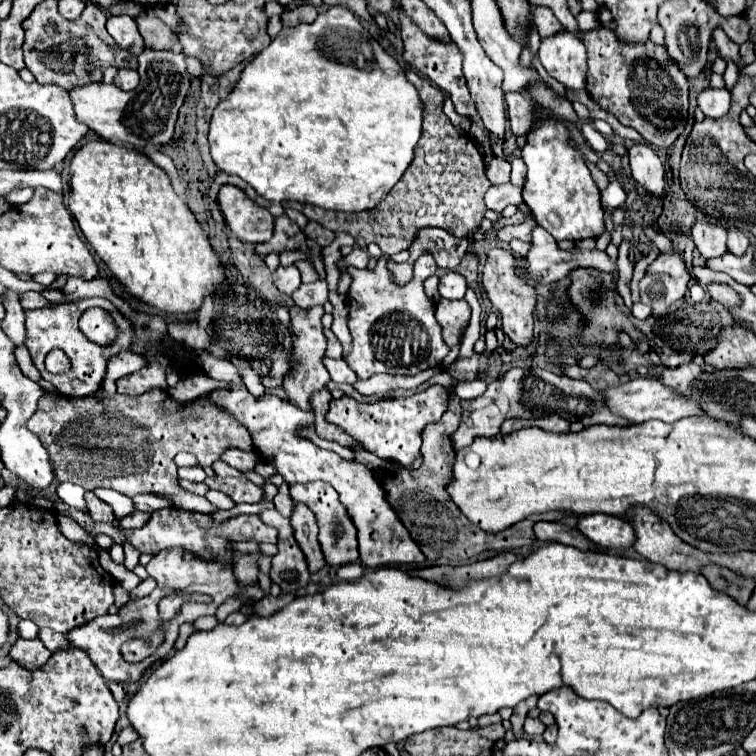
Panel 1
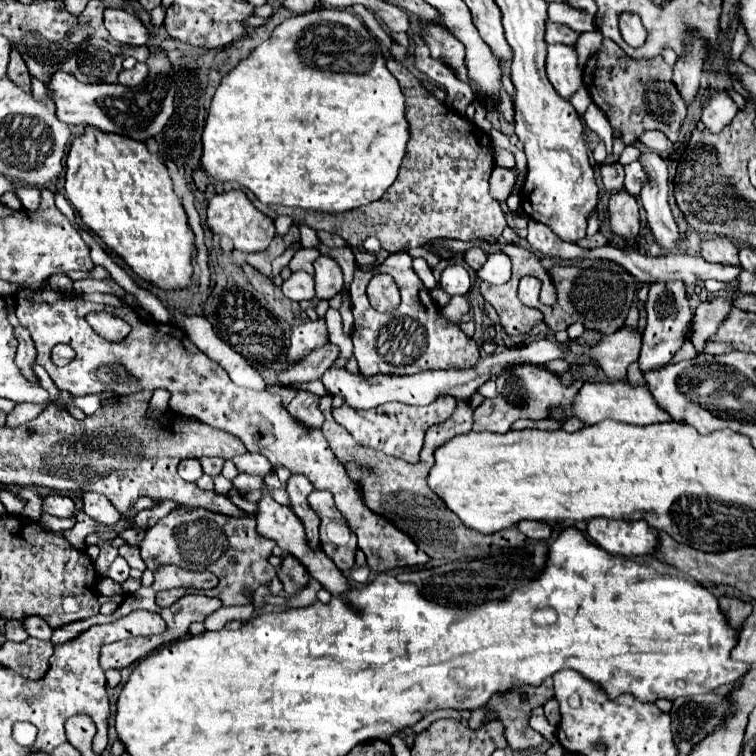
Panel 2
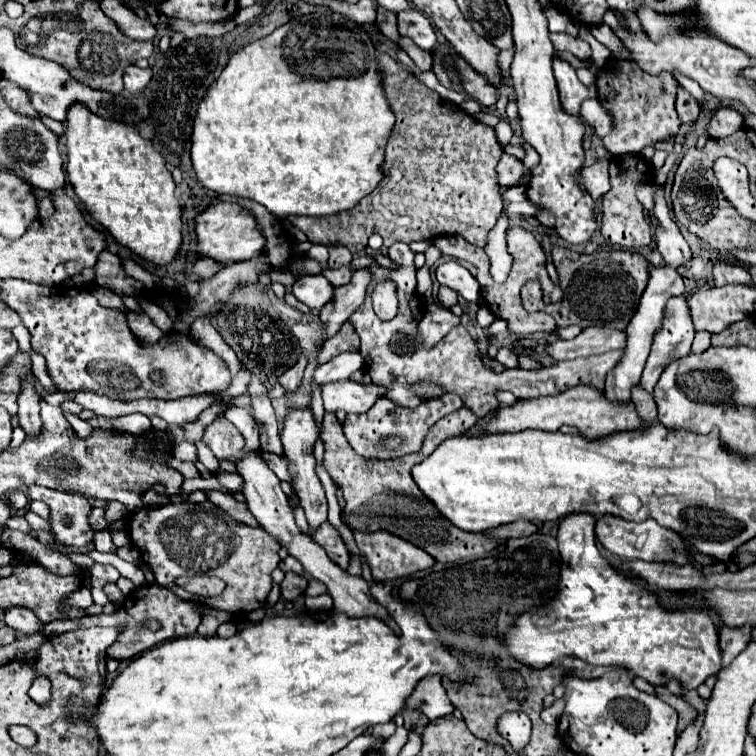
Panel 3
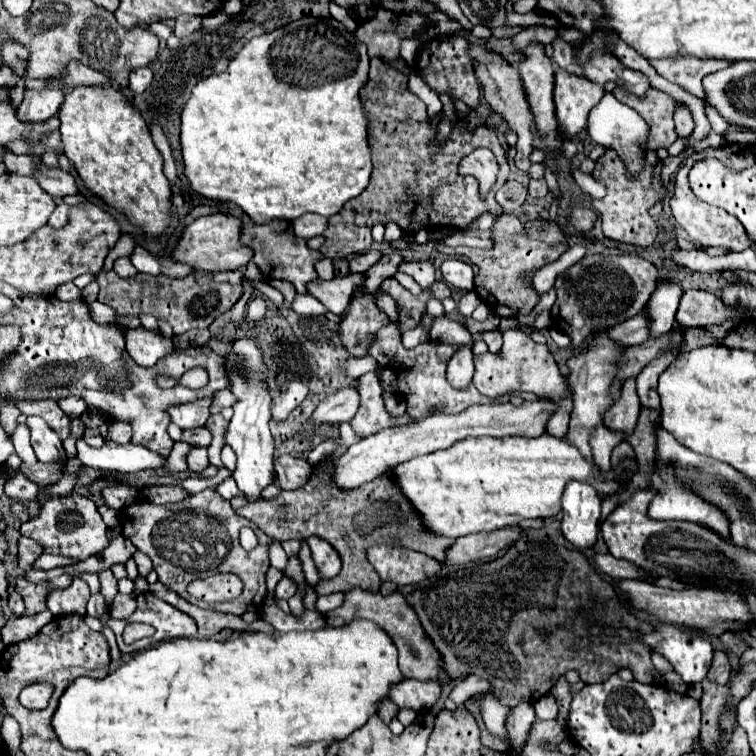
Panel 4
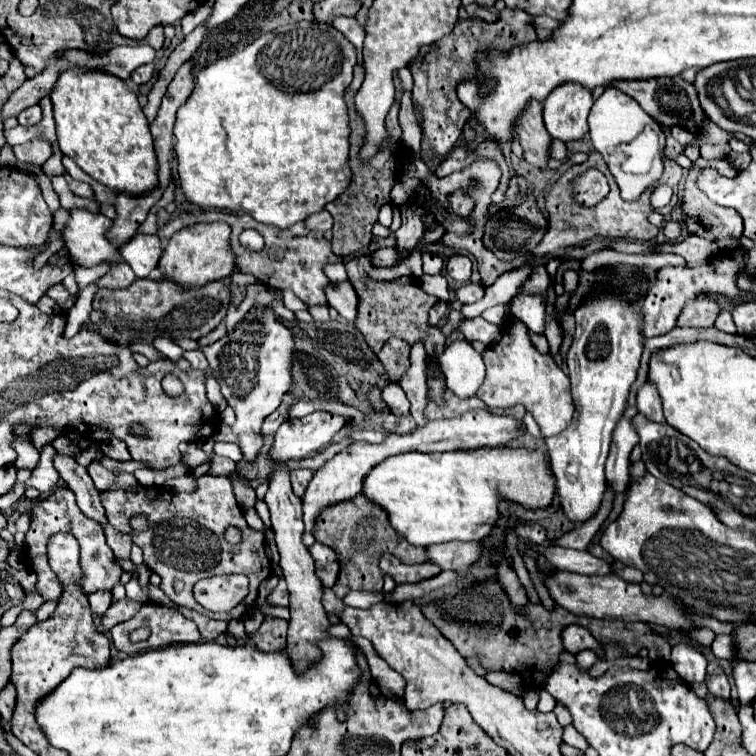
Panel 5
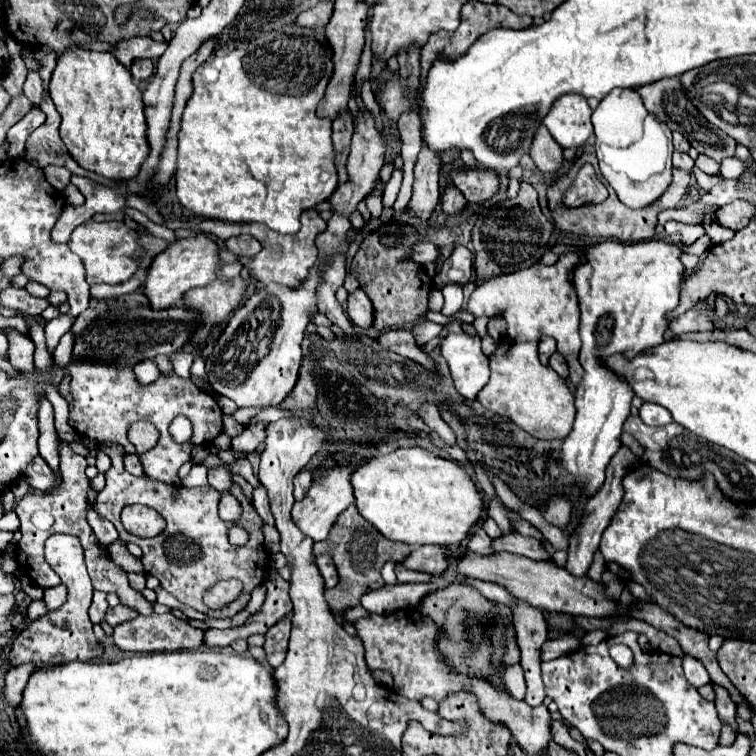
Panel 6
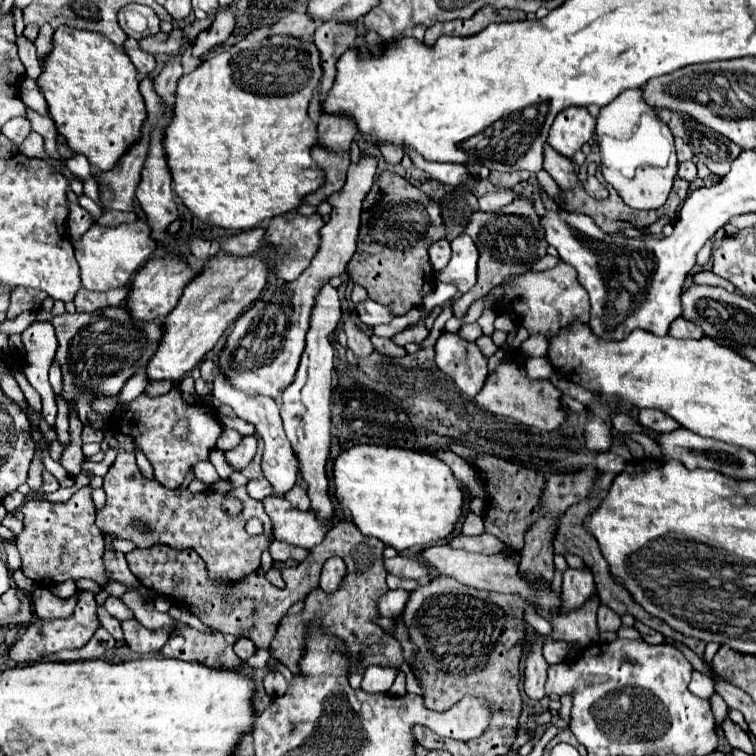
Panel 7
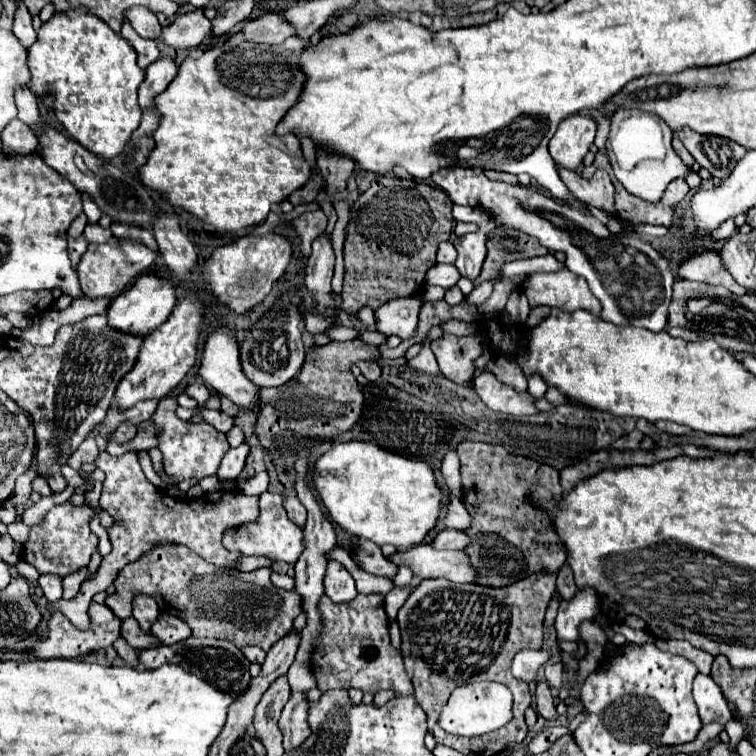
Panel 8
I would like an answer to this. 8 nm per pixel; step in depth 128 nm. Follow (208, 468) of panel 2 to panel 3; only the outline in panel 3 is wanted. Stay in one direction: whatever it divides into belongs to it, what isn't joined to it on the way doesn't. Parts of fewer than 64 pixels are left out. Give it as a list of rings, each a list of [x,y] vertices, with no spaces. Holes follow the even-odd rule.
[[[228,408],[224,412],[224,417],[230,420],[246,438],[246,448],[244,450],[250,450],[250,448],[258,448],[258,426],[252,418],[252,412],[246,410],[246,408]],[[180,442],[172,448],[172,456],[178,460],[188,460],[194,462],[196,460],[196,448],[190,442]]]

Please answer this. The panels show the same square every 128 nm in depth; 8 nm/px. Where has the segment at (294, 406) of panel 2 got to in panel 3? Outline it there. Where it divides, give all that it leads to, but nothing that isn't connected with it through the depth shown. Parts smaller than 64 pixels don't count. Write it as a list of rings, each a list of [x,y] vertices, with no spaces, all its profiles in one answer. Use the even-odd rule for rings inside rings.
[[[294,410],[286,416],[286,422],[284,422],[284,432],[282,432],[282,444],[284,444],[284,454],[288,456],[290,460],[290,472],[292,472],[292,478],[294,478],[294,490],[298,494],[298,500],[300,500],[300,506],[304,508],[306,512],[306,518],[308,518],[308,524],[310,528],[318,528],[322,522],[326,522],[326,516],[328,516],[328,502],[326,502],[326,496],[324,496],[324,488],[314,472],[314,466],[316,466],[316,460],[314,460],[314,454],[312,454],[312,448],[314,448],[314,442],[318,438],[318,428],[314,424],[314,418],[312,418],[312,412],[310,410]]]

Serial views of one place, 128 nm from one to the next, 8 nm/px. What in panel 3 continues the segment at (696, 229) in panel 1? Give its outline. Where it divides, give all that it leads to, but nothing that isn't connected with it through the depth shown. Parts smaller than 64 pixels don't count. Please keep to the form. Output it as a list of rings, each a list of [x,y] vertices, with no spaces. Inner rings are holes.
[[[720,264],[714,268],[714,280],[716,286],[726,286],[726,284],[752,284],[752,278],[746,270],[746,266],[742,264]]]

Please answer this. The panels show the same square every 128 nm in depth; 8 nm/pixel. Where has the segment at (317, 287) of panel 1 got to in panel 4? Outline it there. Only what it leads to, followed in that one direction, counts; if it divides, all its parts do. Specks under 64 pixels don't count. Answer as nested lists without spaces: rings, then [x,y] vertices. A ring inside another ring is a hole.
[[[366,250],[364,254],[356,256],[354,260],[350,260],[350,272],[366,272],[368,268],[372,268],[378,260],[382,258],[380,250]]]

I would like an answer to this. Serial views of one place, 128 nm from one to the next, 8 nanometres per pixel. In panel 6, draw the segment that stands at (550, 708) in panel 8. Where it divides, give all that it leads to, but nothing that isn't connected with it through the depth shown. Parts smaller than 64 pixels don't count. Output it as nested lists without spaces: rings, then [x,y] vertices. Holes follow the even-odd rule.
[[[518,600],[514,612],[514,628],[516,628],[516,642],[520,646],[522,658],[520,666],[526,676],[526,698],[524,702],[530,706],[538,706],[546,694],[542,684],[542,670],[540,670],[540,648],[548,640],[546,622],[540,610],[532,608],[530,604]]]

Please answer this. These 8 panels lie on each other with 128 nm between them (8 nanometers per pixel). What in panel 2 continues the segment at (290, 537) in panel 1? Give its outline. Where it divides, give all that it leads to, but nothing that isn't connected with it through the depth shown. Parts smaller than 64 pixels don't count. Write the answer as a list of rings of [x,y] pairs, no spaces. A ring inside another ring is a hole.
[[[232,488],[232,490],[230,490],[230,500],[232,500],[240,510],[244,510],[246,514],[254,514],[254,512],[256,512],[256,504],[254,504],[254,502],[246,502],[244,498],[240,498],[236,488]],[[284,556],[282,566],[278,570],[278,578],[284,584],[286,596],[294,596],[298,590],[302,590],[308,584],[310,574],[306,572],[306,568],[296,558]]]

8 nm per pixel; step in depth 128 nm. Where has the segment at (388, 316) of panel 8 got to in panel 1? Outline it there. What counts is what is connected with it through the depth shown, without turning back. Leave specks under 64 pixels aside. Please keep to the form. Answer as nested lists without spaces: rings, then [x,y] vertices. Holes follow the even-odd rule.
[[[278,266],[278,270],[272,274],[272,278],[274,278],[276,288],[278,288],[280,292],[288,294],[288,296],[294,294],[294,292],[300,288],[300,284],[302,284],[300,272],[298,272],[296,266],[288,266],[288,268]]]

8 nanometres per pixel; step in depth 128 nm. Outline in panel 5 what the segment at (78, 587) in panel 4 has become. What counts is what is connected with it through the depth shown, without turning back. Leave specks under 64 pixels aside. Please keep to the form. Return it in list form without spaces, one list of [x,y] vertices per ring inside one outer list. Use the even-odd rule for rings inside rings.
[[[60,486],[60,488],[52,490],[50,496],[46,496],[44,500],[34,500],[32,506],[28,508],[28,512],[30,512],[30,530],[26,532],[26,558],[24,560],[36,572],[36,576],[38,576],[36,590],[40,592],[40,596],[44,600],[58,600],[60,598],[60,582],[56,580],[56,574],[48,568],[48,556],[46,556],[48,538],[56,532],[70,532],[80,542],[80,564],[84,568],[82,586],[84,586],[86,594],[96,592],[96,590],[112,590],[114,586],[120,584],[120,576],[124,574],[124,570],[120,568],[120,564],[112,556],[112,552],[104,540],[102,526],[96,524],[94,520],[88,520],[80,512],[80,508],[76,504],[76,496],[70,488]]]

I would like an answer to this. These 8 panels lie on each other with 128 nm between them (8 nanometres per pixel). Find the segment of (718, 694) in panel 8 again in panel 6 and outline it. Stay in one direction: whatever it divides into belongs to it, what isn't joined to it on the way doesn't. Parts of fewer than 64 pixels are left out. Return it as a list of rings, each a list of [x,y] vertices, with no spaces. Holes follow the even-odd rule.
[[[684,656],[682,662],[684,662],[684,674],[686,674],[686,680],[688,680],[694,688],[700,688],[700,686],[704,686],[704,684],[710,682],[706,668],[704,668],[700,662],[696,662],[692,656]]]

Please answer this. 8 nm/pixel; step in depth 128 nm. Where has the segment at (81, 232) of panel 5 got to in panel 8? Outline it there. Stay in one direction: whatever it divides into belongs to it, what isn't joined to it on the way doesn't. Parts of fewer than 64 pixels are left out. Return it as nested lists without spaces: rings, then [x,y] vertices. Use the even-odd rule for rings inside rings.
[[[112,238],[106,244],[88,244],[88,250],[82,256],[78,266],[82,292],[88,298],[114,298],[122,294],[126,288],[130,288],[140,274],[148,272],[154,264],[154,258],[156,258],[154,250],[136,242],[126,242],[118,238]]]

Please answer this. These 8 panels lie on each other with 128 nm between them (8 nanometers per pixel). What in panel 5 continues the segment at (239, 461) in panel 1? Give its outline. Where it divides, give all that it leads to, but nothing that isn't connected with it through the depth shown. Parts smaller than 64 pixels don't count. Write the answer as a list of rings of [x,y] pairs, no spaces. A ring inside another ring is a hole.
[[[292,470],[290,472],[290,480],[292,480],[292,490],[296,496],[304,496],[304,490],[310,482],[310,478],[314,476],[314,470]]]

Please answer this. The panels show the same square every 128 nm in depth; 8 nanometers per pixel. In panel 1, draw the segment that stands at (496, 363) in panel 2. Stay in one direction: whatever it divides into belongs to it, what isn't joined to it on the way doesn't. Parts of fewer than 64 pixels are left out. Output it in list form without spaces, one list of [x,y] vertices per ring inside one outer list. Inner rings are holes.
[[[324,358],[324,366],[330,372],[330,378],[334,382],[348,382],[354,384],[358,382],[356,372],[352,372],[352,368],[344,362],[344,360],[332,360],[332,358]]]

